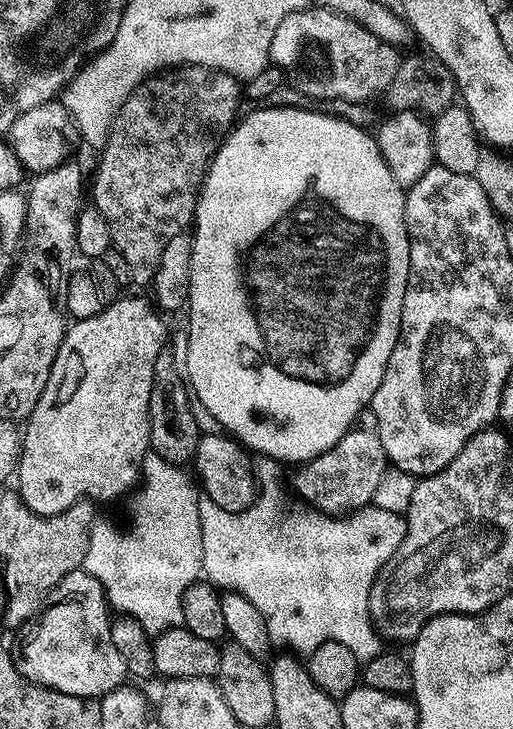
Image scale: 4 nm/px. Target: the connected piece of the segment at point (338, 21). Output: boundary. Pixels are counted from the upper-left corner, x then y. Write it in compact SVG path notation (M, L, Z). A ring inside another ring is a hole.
M313 7L311 10L293 12L285 18L275 34L272 60L275 65L287 70L300 68L300 88L316 100L368 102L371 96L379 92L387 93L395 82L402 63L402 56L396 53L396 48L395 43L379 40L373 32L341 12Z

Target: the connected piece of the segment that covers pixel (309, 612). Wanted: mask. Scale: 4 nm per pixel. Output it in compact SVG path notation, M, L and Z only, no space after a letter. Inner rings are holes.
M201 495L198 502L198 518L202 522L203 575L217 589L237 592L246 598L246 602L254 602L254 610L258 610L258 614L262 614L262 618L266 622L269 641L276 643L277 640L280 644L293 644L297 648L297 650L295 649L297 653L307 654L313 652L318 646L322 646L322 642L333 640L334 642L342 642L342 646L348 647L362 662L373 660L382 651L382 637L377 632L375 624L372 623L369 606L371 590L376 582L376 576L384 569L384 563L398 550L398 546L402 546L404 535L408 529L408 521L401 513L399 516L398 513L391 512L388 508L376 507L362 508L359 512L350 514L345 518L329 518L310 510L296 512L293 516L268 517L264 516L264 508L260 502L253 503L252 507L247 508L244 512L231 512L230 510L222 510L222 506L218 506L218 502L214 502L208 496Z

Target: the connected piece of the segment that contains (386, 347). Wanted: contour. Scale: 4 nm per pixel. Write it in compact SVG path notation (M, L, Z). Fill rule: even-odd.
M260 106L260 107L258 107L258 108L260 108L260 109L258 109L258 110L257 110L257 112L252 112L252 113L250 113L250 114L249 114L249 116L248 116L248 117L246 117L246 118L245 118L245 120L244 120L244 117L243 117L243 119L241 119L241 120L240 120L240 121L239 121L239 123L237 123L237 124L236 124L236 125L235 125L235 127L233 127L233 129L232 129L232 131L231 131L231 132L229 132L229 133L228 133L228 135L227 135L227 136L225 136L225 137L224 137L224 139L223 139L223 141L222 141L222 143L221 143L221 146L220 146L220 148L219 148L219 149L218 149L218 150L217 150L217 152L216 152L216 156L215 156L215 157L214 157L214 159L212 159L212 165L210 165L210 167L208 167L208 175L207 175L207 176L205 176L205 178L204 178L204 187L203 187L203 188L201 188L201 190L200 190L200 201L199 201L199 202L197 202L197 204L196 204L196 215L195 215L195 217L194 217L194 229L195 229L195 228L196 228L196 234L195 234L195 233L194 233L194 235L193 235L193 236L192 236L192 237L191 237L191 239L192 239L192 269L191 269L191 270L190 270L190 274L189 274L189 284L188 284L188 302L187 302L187 307L186 307L186 315L187 315L187 314L188 314L188 368L187 368L187 364L186 364L186 380L187 380L187 383L188 383L188 384L189 384L189 385L190 385L190 388L191 388L191 391L192 391L192 392L193 392L193 393L194 393L194 396L195 396L195 399L197 399L197 400L200 400L200 402L201 402L201 404L202 404L202 405L203 405L203 406L206 406L206 409L207 409L207 410L210 410L210 412L211 412L211 413L212 413L212 414L214 414L214 417L215 417L215 418L216 418L216 419L217 419L217 420L218 420L218 422L220 422L220 423L221 423L221 426L222 426L222 428L223 428L223 431L224 431L224 432L225 432L225 433L227 433L227 435L229 435L229 436L231 436L231 437L233 437L233 438L235 438L235 439L236 439L236 440L237 440L237 441L240 441L240 442L242 442L242 444L243 444L243 447L244 447L244 448L245 448L245 449L248 449L248 450L251 450L251 451L252 451L252 452L253 452L253 453L258 453L258 452L261 452L261 453L262 453L262 454L264 454L264 455L270 455L270 456L275 456L275 457L276 457L276 458L277 458L277 459L278 459L278 460L279 460L279 461L281 461L281 462L287 462L287 460L289 460L289 462L290 462L290 463L292 463L292 466L296 466L296 465L299 465L299 464L300 464L300 463L301 463L301 462L304 462L304 461L307 461L307 460L308 460L308 459L309 459L309 458L311 458L311 457L313 457L313 456L317 456L317 455L318 455L318 454L322 454L322 453L323 453L323 452L324 452L324 449L325 449L325 448L328 448L328 447L330 447L330 445L331 445L331 444L332 444L332 443L334 443L334 442L335 442L335 441L337 441L337 440L339 440L339 439L340 439L340 437L341 437L341 435L342 435L342 434L343 434L343 433L345 433L345 432L347 432L347 431L348 431L348 429L349 429L349 427L350 427L350 426L352 426L352 425L355 425L355 424L356 424L356 423L357 423L357 420L358 420L358 417L359 417L359 416L360 416L360 415L361 415L361 413L363 413L363 412L364 412L364 411L365 411L365 408L366 408L366 402L368 402L368 401L371 401L371 399L372 399L372 392L373 392L373 391L374 391L374 390L378 390L378 386L379 386L379 385L380 385L380 383L381 383L381 382L382 382L382 378L383 378L383 376L384 376L384 371L385 371L385 370L386 370L386 366L387 366L387 365L388 365L388 363L389 363L389 362L390 362L390 354L394 354L394 346L395 346L395 345L396 345L396 343L398 343L398 342L399 342L399 341L400 341L400 331L399 331L399 329L398 329L398 325L399 325L399 324L400 324L400 323L401 323L401 322L402 322L402 302L403 302L403 301L404 301L404 286L405 286L405 283L406 283L406 274L407 274L407 273L408 273L408 271L409 271L409 270L410 270L410 238L409 238L409 237L408 237L408 235L406 235L406 233L407 233L407 231L408 231L408 227L407 227L407 226L406 226L406 222L405 222L405 221L404 221L404 198L405 198L405 195L406 195L406 192L405 192L405 189L403 189L403 188L401 188L401 187L400 187L400 184L399 184L399 183L398 183L398 182L394 182L394 174L390 174L390 166L388 166L388 165L387 165L387 164L386 164L386 162L385 162L385 161L384 161L384 158L383 158L383 156L382 156L382 154L381 154L381 153L380 153L380 148L379 148L379 146L377 146L377 145L376 145L376 138L375 138L375 135L373 135L373 133L372 133L372 132L371 132L371 131L368 131L368 130L365 130L365 129L364 129L364 128L363 128L363 127L361 127L361 125L358 125L358 124L352 124L352 123L350 123L350 122L349 122L349 121L348 121L348 120L347 120L347 118L345 118L345 117L344 117L344 116L343 116L343 115L340 115L340 116L327 116L327 114L326 114L326 113L324 113L324 112L311 112L311 110L310 110L310 109L308 109L308 108L262 108L262 107L266 107L266 106Z

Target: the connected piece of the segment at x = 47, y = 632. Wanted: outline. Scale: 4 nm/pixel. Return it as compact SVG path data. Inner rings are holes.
M83 570L66 574L66 578L62 578L62 582L54 586L54 590L50 590L47 603L35 617L31 625L32 633L25 638L20 656L18 652L15 657L16 669L30 682L71 696L99 698L110 690L121 687L125 683L128 671L126 662L122 662L122 654L118 654L117 648L114 647L113 617L108 616L108 612L110 613L108 596L104 593L104 587L98 582L98 578Z

